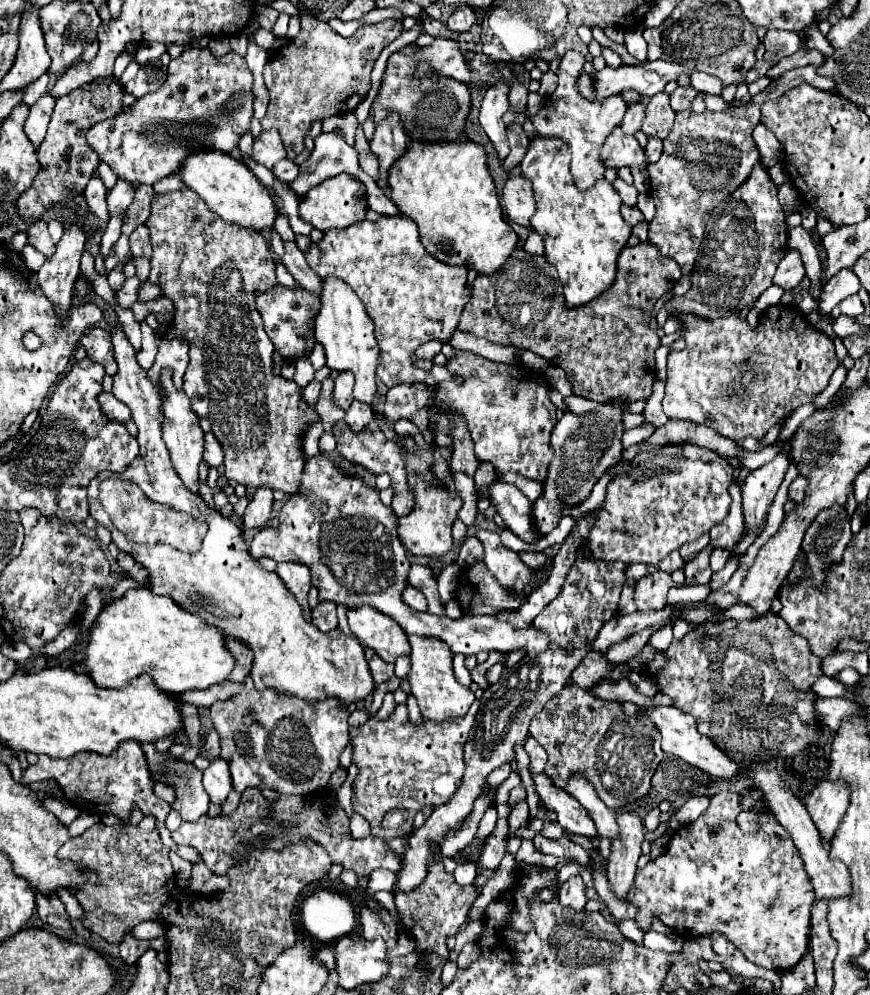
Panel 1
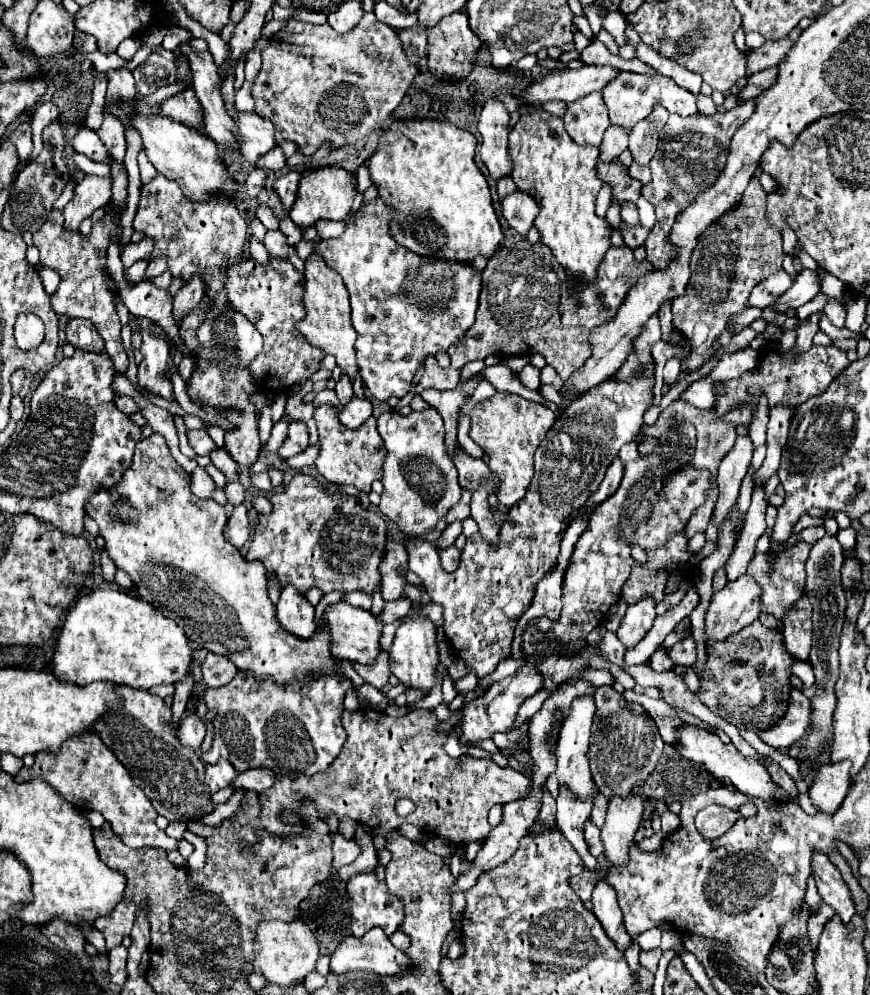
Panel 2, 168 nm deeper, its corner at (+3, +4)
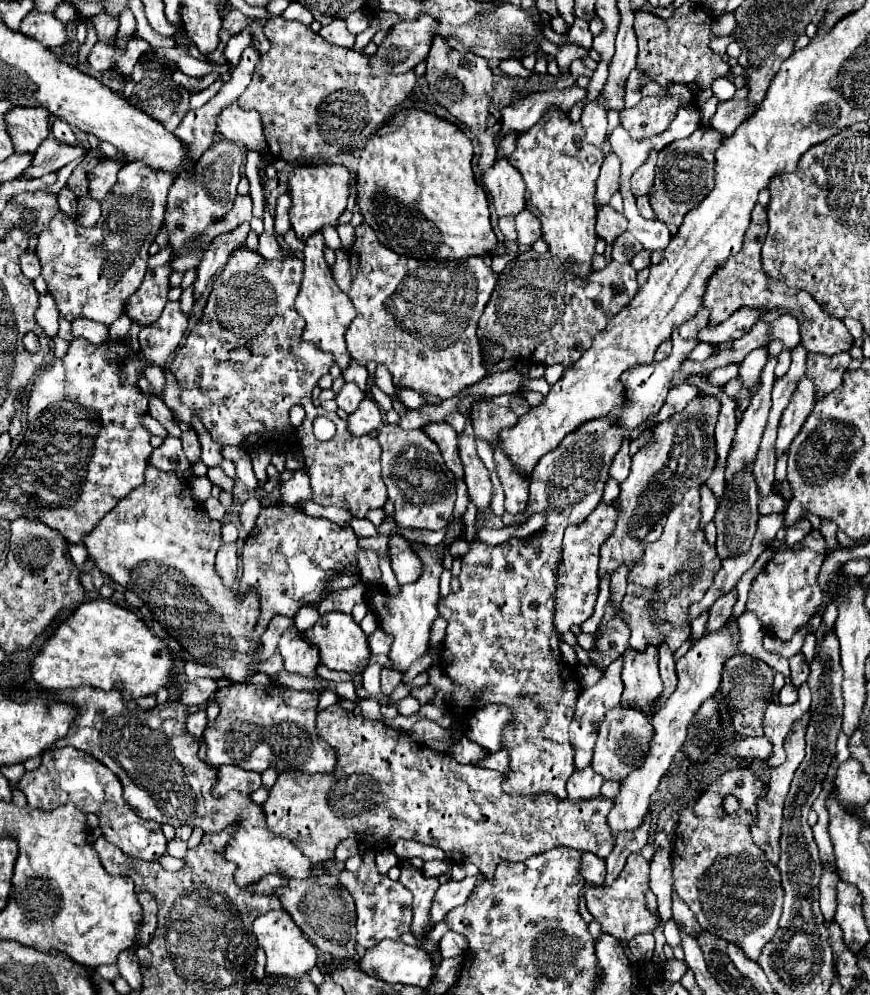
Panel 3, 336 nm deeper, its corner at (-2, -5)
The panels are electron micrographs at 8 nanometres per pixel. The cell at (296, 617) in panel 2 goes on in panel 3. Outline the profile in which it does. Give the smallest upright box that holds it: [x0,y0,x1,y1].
[279,628,319,678]

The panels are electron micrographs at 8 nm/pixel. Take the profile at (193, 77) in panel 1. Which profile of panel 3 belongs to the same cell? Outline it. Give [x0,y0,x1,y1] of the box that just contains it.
[23,136,87,180]

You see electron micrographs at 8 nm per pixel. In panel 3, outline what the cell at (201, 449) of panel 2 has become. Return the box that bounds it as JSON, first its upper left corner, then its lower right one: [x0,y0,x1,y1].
[181,430,201,464]

